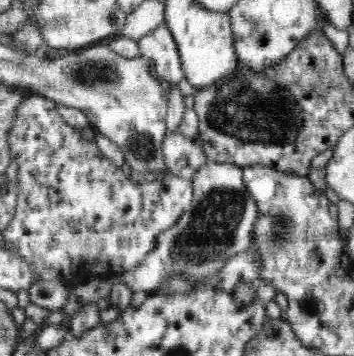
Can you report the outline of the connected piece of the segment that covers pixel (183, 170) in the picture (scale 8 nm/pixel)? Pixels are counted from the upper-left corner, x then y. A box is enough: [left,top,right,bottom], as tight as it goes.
[162,131,208,180]

